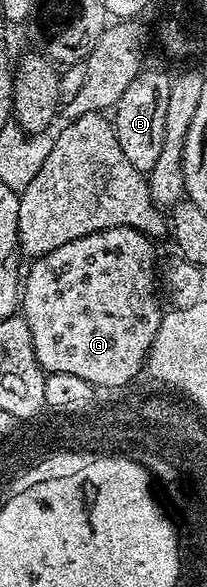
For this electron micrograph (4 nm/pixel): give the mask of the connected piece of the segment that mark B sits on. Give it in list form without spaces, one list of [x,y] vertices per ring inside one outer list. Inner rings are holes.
[[[146,68],[129,83],[113,111],[115,132],[124,150],[125,157],[138,171],[149,173],[161,153],[165,137],[165,114],[168,108],[170,74],[157,69]]]

